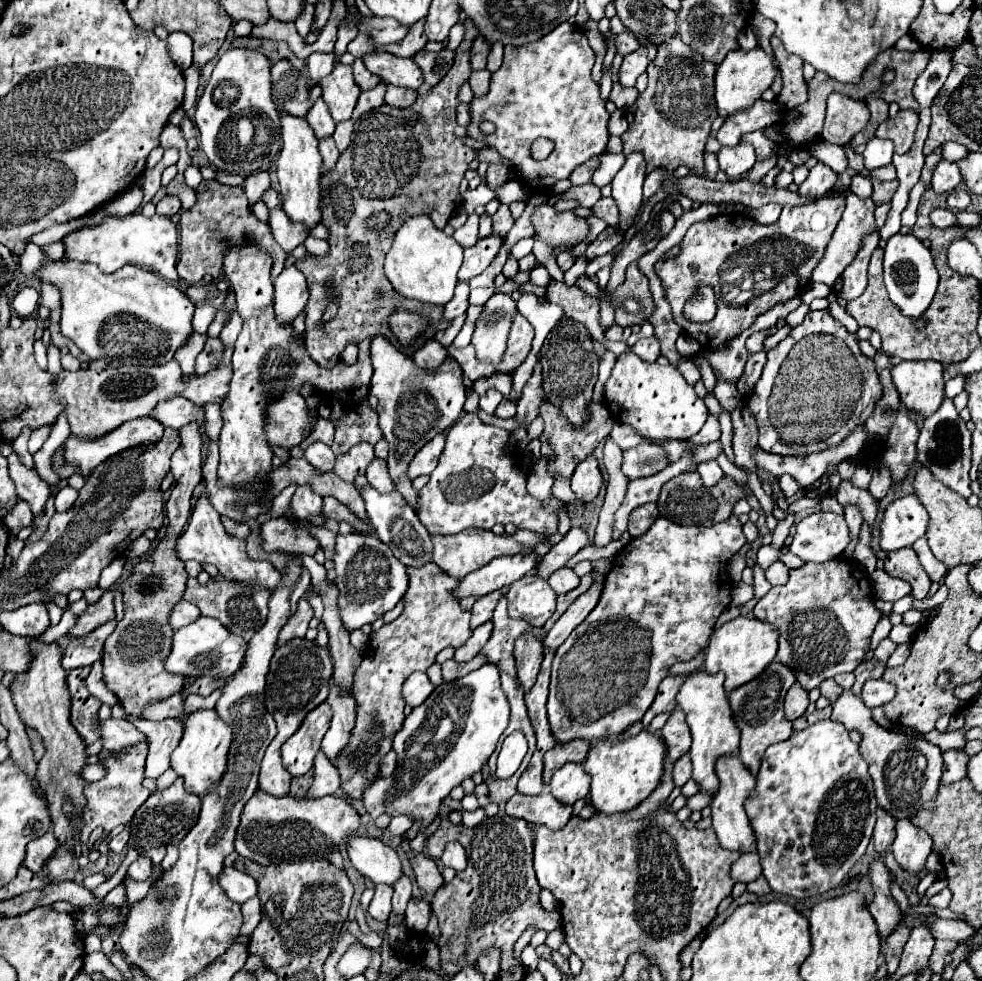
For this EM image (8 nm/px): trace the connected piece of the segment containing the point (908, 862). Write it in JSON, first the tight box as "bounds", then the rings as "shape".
{"bounds":[891,821,933,875],"shape":[[[911,821],[897,823],[897,837],[891,845],[897,863],[911,875],[925,871],[925,861],[933,851],[931,837]]]}

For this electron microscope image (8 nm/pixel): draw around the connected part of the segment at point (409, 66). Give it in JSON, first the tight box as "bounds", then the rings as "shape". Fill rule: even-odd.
{"bounds":[361,51,423,89],"shape":[[[387,51],[367,53],[361,59],[371,73],[379,75],[383,81],[389,81],[391,85],[411,87],[411,89],[419,89],[423,85],[421,71],[413,59],[403,59]]]}

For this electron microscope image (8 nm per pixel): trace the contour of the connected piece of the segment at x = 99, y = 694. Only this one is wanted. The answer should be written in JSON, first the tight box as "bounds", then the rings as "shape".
{"bounds":[85,661,117,707],"shape":[[[97,661],[97,663],[91,665],[91,673],[89,673],[89,677],[85,679],[85,683],[87,683],[89,693],[95,695],[101,703],[105,703],[105,705],[109,705],[109,707],[113,707],[113,705],[117,703],[117,697],[115,697],[115,695],[107,689],[107,685],[103,683],[103,675],[101,675],[101,661]]]}

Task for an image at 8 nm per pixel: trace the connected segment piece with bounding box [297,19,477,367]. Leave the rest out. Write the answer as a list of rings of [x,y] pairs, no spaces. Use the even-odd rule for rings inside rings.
[[[465,19],[463,25],[465,35],[455,49],[455,63],[449,73],[435,87],[423,89],[417,101],[407,109],[383,105],[361,115],[355,121],[351,145],[341,153],[335,169],[321,177],[321,223],[331,231],[331,251],[313,261],[311,257],[299,259],[297,269],[305,275],[311,293],[305,321],[305,349],[315,361],[323,363],[323,367],[333,367],[347,343],[359,343],[377,333],[387,335],[395,347],[401,345],[411,357],[413,345],[403,345],[389,327],[389,315],[395,311],[419,313],[429,319],[431,325],[421,335],[421,341],[431,339],[439,329],[449,327],[443,319],[443,307],[427,307],[425,303],[403,299],[403,295],[387,283],[383,261],[401,223],[413,215],[427,215],[433,219],[435,227],[443,229],[449,215],[457,211],[463,201],[459,183],[469,169],[469,163],[475,159],[475,151],[463,145],[453,129],[457,125],[457,91],[469,79],[469,49],[477,37],[475,25],[469,19]],[[333,293],[341,297],[339,313],[335,319],[323,323],[321,315]]]

